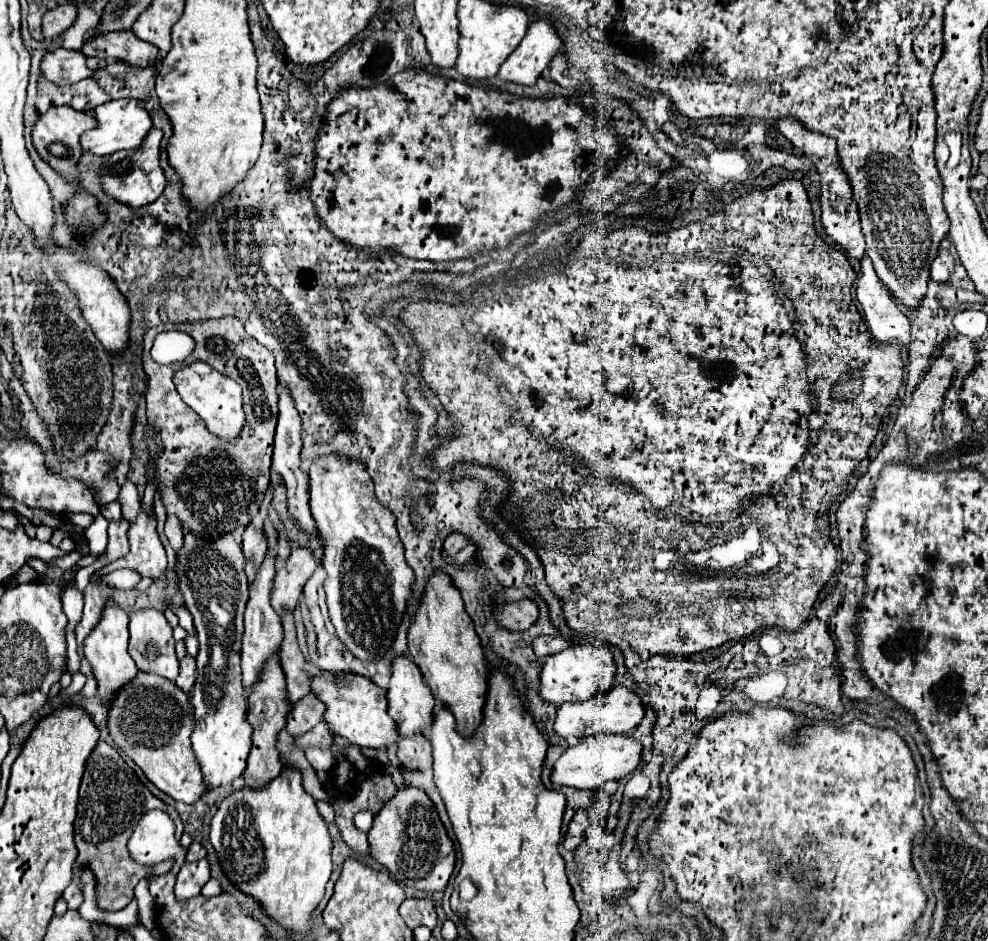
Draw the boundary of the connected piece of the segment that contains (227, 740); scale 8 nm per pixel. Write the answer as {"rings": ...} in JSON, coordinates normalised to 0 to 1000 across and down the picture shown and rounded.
{"rings":[[[187,566],[185,583],[179,592],[181,626],[191,651],[197,656],[201,679],[199,724],[193,739],[197,753],[197,777],[193,781],[197,804],[205,819],[205,830],[212,838],[234,834],[248,819],[248,809],[254,796],[254,770],[248,764],[250,741],[244,728],[244,675],[246,649],[250,641],[250,613],[246,607],[248,592],[240,571],[222,571],[207,575],[195,566]]]}

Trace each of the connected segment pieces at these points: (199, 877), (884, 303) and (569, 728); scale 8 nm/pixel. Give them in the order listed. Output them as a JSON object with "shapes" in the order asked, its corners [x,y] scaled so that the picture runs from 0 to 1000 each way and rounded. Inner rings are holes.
{"shapes":[[[[203,913],[199,917],[187,917],[179,928],[177,953],[181,957],[195,955],[203,949],[203,943],[210,936],[212,936],[212,917],[210,917],[210,913]]],[[[882,275],[871,277],[871,294],[867,301],[867,320],[873,326],[878,348],[888,362],[912,362],[920,369],[920,339],[902,320],[890,294],[884,288]]],[[[618,730],[614,736],[604,736],[596,745],[576,745],[568,747],[564,751],[562,762],[562,779],[570,785],[576,783],[592,783],[592,781],[604,781],[604,779],[627,779],[627,781],[639,781],[639,777],[645,773],[645,768],[651,764],[651,745],[637,734],[635,730]]]]}

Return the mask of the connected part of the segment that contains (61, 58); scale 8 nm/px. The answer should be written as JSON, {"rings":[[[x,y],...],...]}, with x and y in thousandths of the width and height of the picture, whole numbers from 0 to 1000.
{"rings":[[[58,50],[56,54],[48,54],[41,63],[41,80],[48,86],[64,92],[90,82],[92,73],[88,71],[88,61],[82,54]]]}

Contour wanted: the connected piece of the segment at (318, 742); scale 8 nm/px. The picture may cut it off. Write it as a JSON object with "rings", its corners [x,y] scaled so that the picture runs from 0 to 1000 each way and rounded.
{"rings":[[[327,766],[321,773],[317,773],[313,779],[299,785],[299,792],[307,798],[313,796],[313,794],[325,794],[327,796],[327,794],[333,794],[335,790],[337,790],[337,783],[331,775],[331,768],[327,768]]]}

